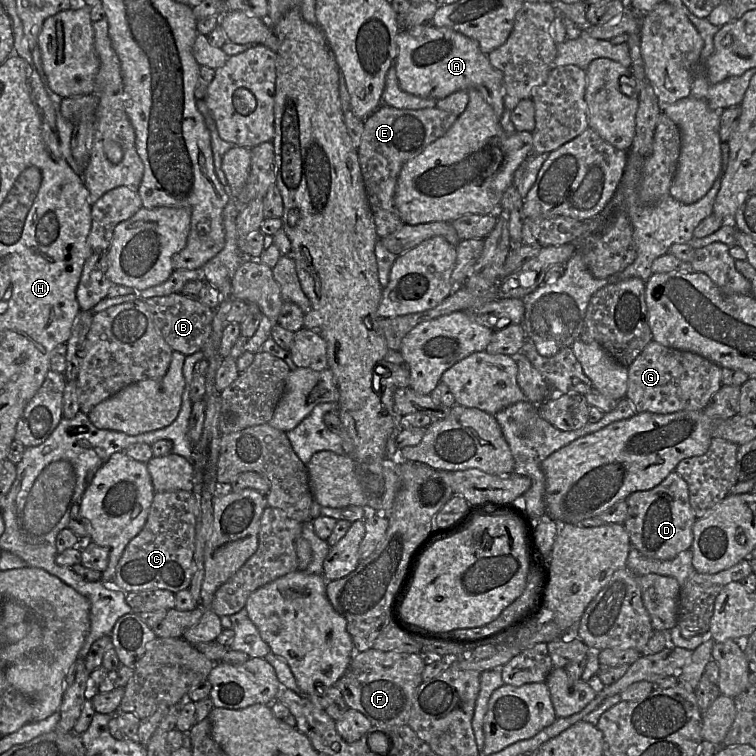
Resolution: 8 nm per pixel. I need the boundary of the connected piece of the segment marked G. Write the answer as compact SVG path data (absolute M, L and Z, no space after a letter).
M652 340L628 367L629 399L638 413L671 414L678 411L703 411L721 388L722 367L687 351L663 346Z

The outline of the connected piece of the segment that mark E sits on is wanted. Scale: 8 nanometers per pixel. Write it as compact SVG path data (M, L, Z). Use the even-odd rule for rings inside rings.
M381 105L364 121L364 132L357 152L379 240L405 224L394 203L397 180L403 166L442 137L457 118L455 114L437 107L411 110Z

